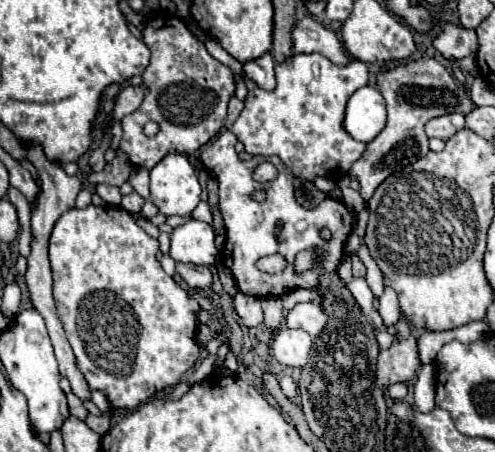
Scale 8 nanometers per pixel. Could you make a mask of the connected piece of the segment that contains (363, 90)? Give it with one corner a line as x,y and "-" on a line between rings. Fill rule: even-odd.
360,87
348,101
344,129
362,143
370,143
386,127
386,101
376,87

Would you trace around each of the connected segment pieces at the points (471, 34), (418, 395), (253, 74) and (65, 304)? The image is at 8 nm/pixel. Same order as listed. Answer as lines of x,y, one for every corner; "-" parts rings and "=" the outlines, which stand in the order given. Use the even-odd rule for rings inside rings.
448,23
444,31
434,39
434,47
446,59
462,59
462,57
476,57
478,41
474,29
464,29
=
422,365
414,385
414,405
420,413
430,413
434,409
434,381
434,365
=
270,53
262,55
256,61
250,61
244,65
246,75
258,83
258,87
272,91
276,87
276,75
274,75
274,59
=
116,207
70,209
56,221
50,237
58,317
90,389
106,393
114,409
134,411
164,389
172,389
200,359
202,349
196,343
200,305
170,275
162,273
156,249
160,249
158,239
150,237
126,209

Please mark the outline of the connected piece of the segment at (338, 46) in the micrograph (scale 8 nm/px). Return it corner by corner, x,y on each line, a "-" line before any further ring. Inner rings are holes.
304,17
296,21
296,27
292,31
294,41
294,53
322,53
326,55
334,65
344,67
352,59
346,55
342,41
336,37
336,33
322,23
314,21
312,17

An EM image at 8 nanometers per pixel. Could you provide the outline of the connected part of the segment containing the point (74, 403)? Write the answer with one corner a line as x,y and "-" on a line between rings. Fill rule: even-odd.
70,393
68,395
68,407
70,407
70,413
74,415
74,417
78,417
78,419
82,419
82,421
86,421
86,409
82,407
82,401
74,395
74,393

